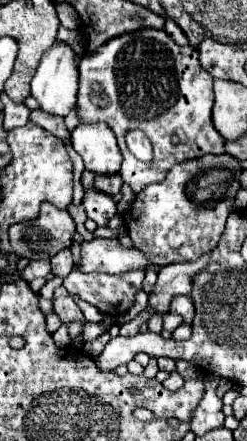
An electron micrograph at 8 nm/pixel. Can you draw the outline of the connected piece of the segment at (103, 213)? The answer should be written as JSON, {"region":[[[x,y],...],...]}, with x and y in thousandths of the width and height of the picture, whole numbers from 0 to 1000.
{"region":[[[348,429],[332,465],[348,474],[348,488],[397,506],[397,515],[421,515],[437,497],[470,483],[470,460],[437,438],[413,438],[397,429]]]}

